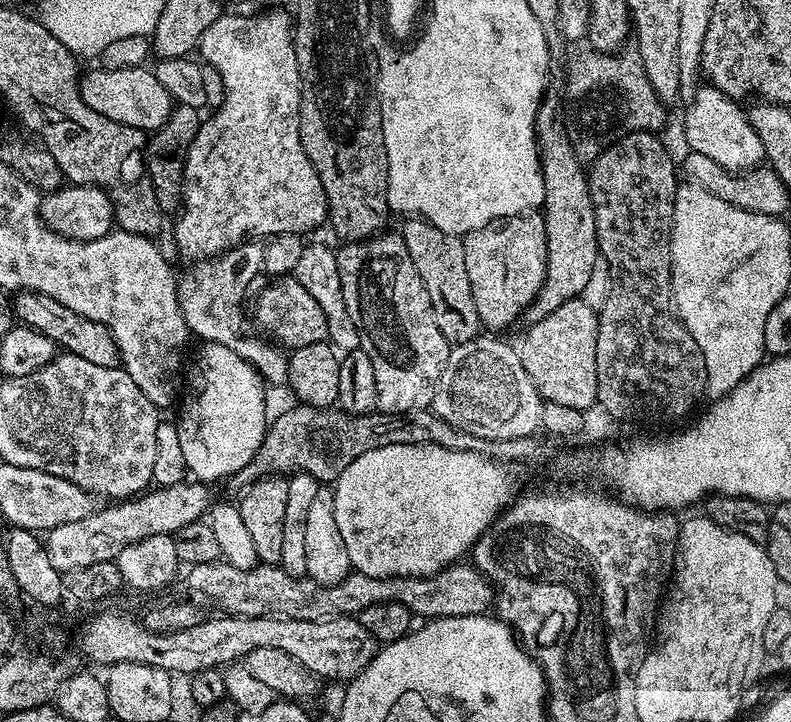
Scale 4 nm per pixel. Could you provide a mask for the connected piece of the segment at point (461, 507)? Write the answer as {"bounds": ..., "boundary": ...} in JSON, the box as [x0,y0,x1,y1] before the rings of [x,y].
{"bounds":[334,444,512,578],"boundary":[[[399,444],[398,446],[378,446],[378,450],[369,450],[362,458],[354,458],[346,470],[334,481],[334,522],[338,522],[338,531],[342,533],[342,542],[346,545],[346,554],[350,554],[353,569],[374,578],[387,576],[433,576],[436,572],[450,567],[461,558],[467,557],[476,544],[476,540],[495,522],[497,516],[512,503],[512,480],[508,477],[507,467],[501,461],[490,460],[473,452],[450,450],[441,444]]]}

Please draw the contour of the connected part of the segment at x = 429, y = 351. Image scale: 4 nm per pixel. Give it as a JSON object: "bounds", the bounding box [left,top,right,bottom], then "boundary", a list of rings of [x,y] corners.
{"bounds":[336,234,449,414],"boundary":[[[377,234],[368,237],[366,240],[357,240],[343,245],[344,249],[336,252],[338,262],[338,274],[342,278],[342,298],[346,298],[346,311],[350,313],[350,318],[354,326],[358,326],[358,338],[360,347],[366,350],[366,355],[370,357],[370,363],[374,366],[374,382],[378,382],[378,398],[376,406],[379,411],[393,412],[394,414],[406,414],[407,412],[423,412],[431,409],[434,390],[438,386],[438,378],[442,378],[442,366],[446,366],[448,357],[449,342],[442,338],[442,330],[438,330],[438,322],[434,322],[434,310],[430,306],[430,294],[426,294],[426,286],[422,286],[422,278],[410,262],[410,254],[406,250],[406,242],[403,235],[388,236],[389,234]]]}

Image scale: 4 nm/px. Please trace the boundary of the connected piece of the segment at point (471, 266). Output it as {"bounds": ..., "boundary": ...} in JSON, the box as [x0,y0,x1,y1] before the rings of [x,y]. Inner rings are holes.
{"bounds":[463,210,546,334],"boundary":[[[532,210],[518,216],[503,216],[463,237],[466,250],[466,274],[470,274],[470,290],[474,290],[474,306],[478,306],[478,318],[489,333],[500,334],[503,328],[519,321],[525,310],[534,302],[542,282],[546,278],[546,226],[543,215]]]}

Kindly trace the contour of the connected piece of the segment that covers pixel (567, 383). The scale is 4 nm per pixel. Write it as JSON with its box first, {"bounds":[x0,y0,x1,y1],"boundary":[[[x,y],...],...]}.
{"bounds":[518,298,598,410],"boundary":[[[582,298],[562,302],[554,314],[546,314],[538,323],[527,327],[528,333],[518,343],[518,351],[522,367],[526,374],[530,374],[530,382],[538,390],[543,401],[558,402],[562,406],[574,406],[581,410],[588,410],[596,404],[598,390],[598,312],[597,309]]]}

